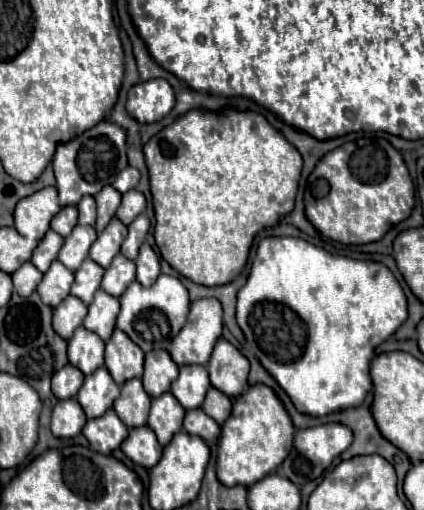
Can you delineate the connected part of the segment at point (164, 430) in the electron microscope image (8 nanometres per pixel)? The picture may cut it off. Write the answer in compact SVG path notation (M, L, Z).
M172 393L152 399L148 427L156 433L158 443L162 443L162 445L170 443L170 439L182 429L184 413L186 413L184 407L174 399Z

